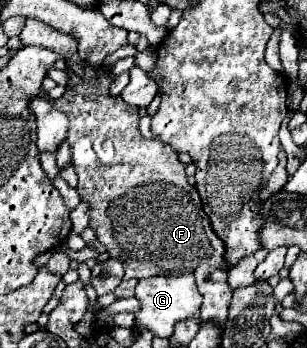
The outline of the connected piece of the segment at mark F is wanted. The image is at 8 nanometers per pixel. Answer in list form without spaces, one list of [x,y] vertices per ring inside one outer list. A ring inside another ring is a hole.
[[[31,17],[25,19],[25,27],[19,37],[25,45],[43,45],[47,49],[57,49],[57,53],[65,53],[67,57],[67,91],[53,105],[69,119],[67,141],[71,145],[71,161],[75,173],[79,175],[77,191],[91,205],[91,229],[95,231],[97,239],[107,247],[107,253],[113,259],[119,259],[125,265],[125,279],[191,273],[197,281],[199,293],[203,295],[201,321],[213,321],[223,331],[231,301],[231,287],[227,283],[229,269],[225,263],[225,243],[213,231],[211,221],[203,211],[201,197],[197,189],[189,185],[185,165],[181,165],[177,153],[169,145],[161,141],[149,141],[139,133],[139,109],[129,107],[121,97],[109,95],[109,85],[113,81],[111,71],[85,65],[75,53],[77,41],[73,37]]]

